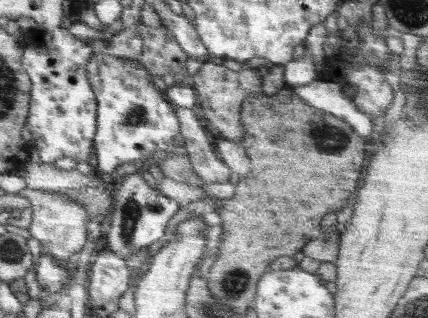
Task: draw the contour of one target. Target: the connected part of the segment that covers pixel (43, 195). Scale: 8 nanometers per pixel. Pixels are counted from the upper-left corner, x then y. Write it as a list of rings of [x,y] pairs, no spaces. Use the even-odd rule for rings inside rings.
[[[24,188],[17,194],[28,198],[31,202],[32,222],[25,231],[25,235],[36,238],[41,242],[41,248],[53,253],[59,262],[67,262],[73,254],[80,252],[80,248],[86,242],[86,222],[88,222],[88,209],[84,205],[60,197],[56,190]]]

